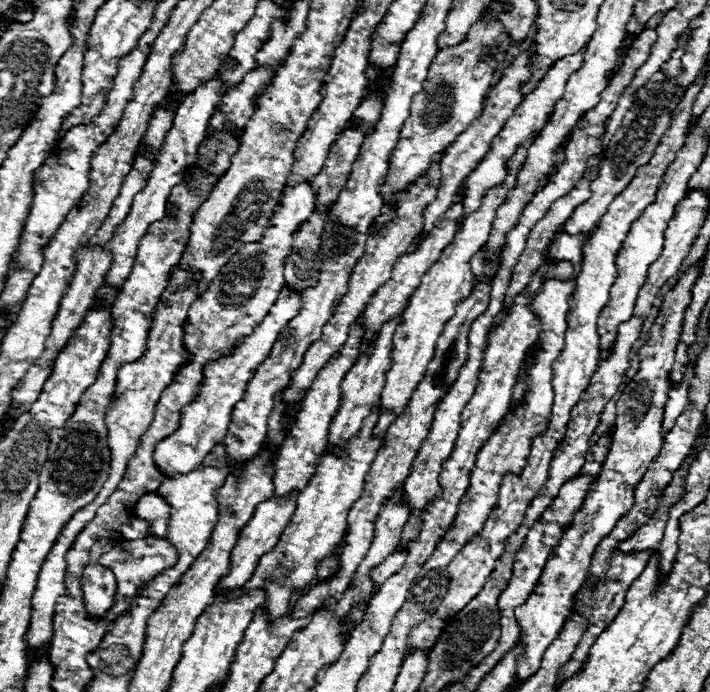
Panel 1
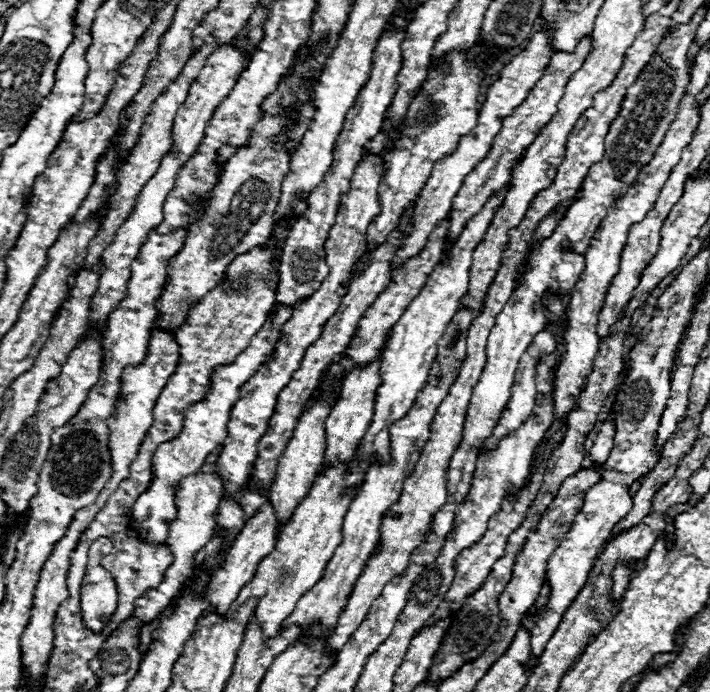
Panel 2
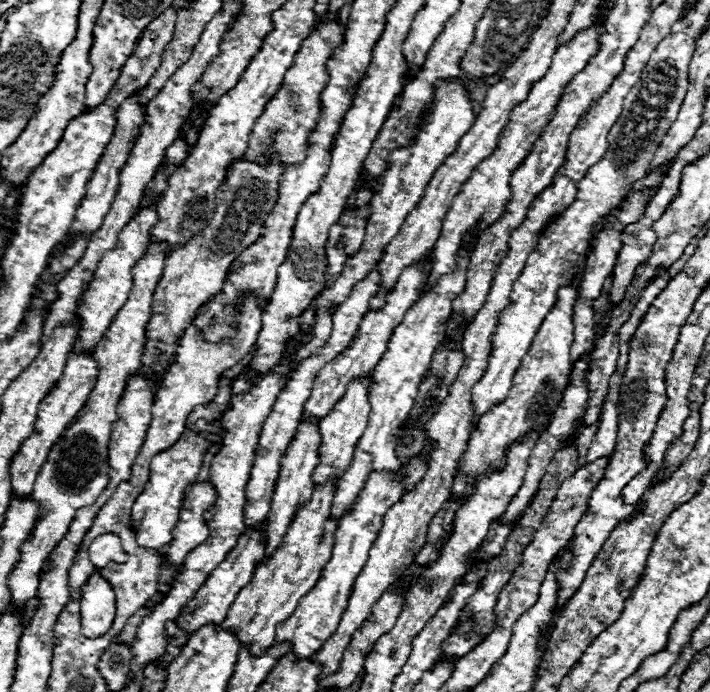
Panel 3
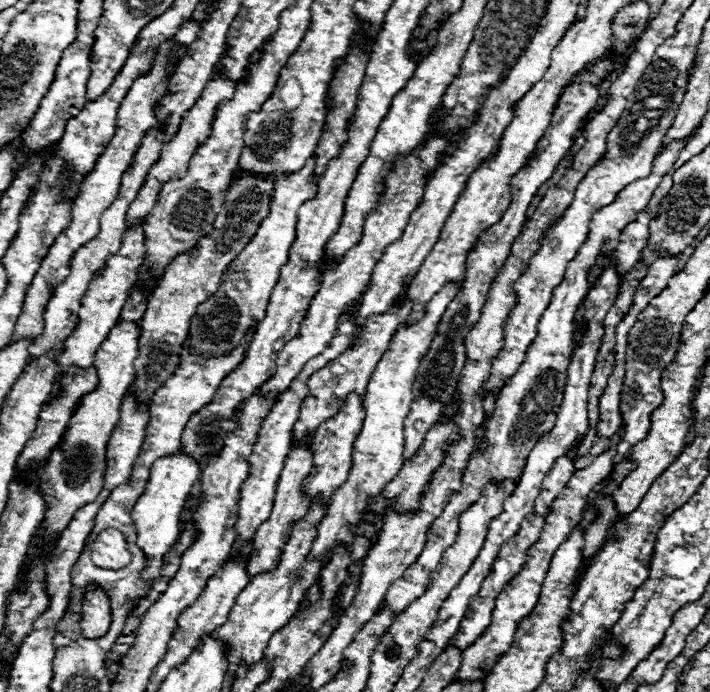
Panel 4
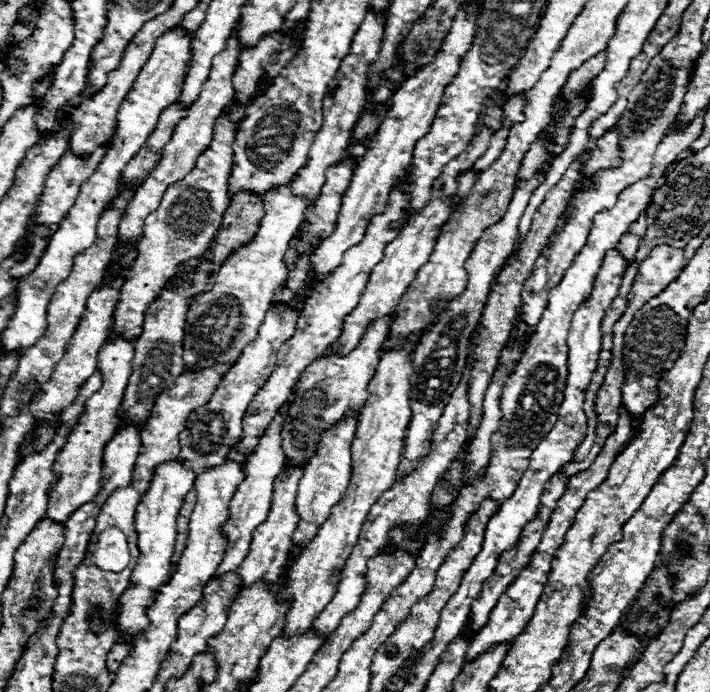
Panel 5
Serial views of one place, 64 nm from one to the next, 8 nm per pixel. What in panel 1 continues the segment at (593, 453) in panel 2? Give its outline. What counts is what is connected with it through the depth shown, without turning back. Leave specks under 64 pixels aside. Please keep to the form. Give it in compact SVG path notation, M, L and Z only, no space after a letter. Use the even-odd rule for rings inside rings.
M602 436L602 438L590 448L590 452L592 452L592 456L594 456L596 462L604 462L608 450L610 450L610 436Z

